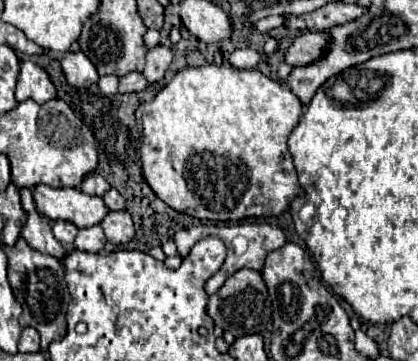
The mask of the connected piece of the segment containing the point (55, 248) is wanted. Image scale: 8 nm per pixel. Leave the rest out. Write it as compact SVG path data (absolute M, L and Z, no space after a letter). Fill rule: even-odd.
M19 188L19 194L21 194L21 206L27 212L27 222L21 230L21 236L29 242L31 248L51 254L55 258L63 258L65 248L55 240L51 232L51 220L37 212L31 188Z

